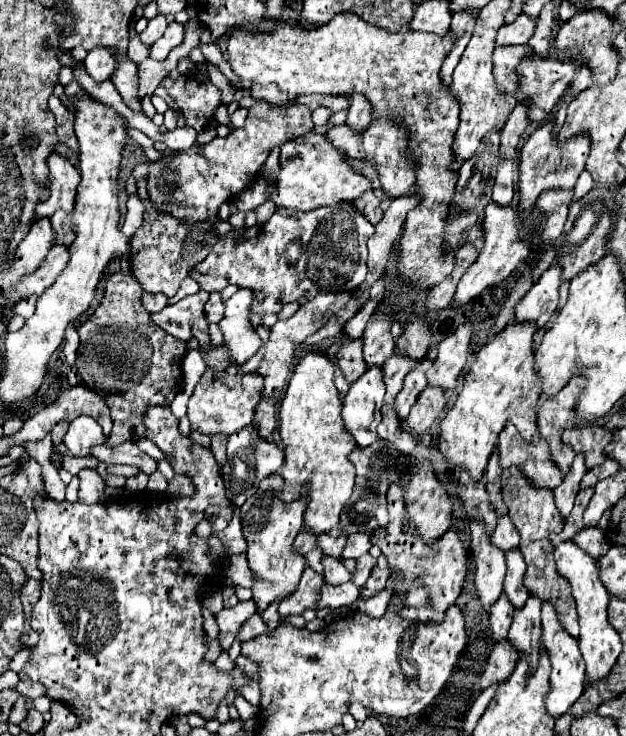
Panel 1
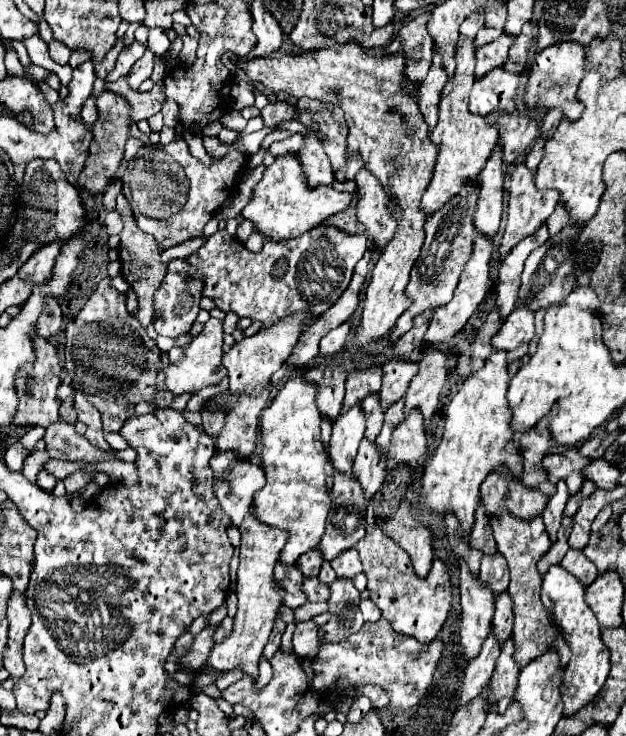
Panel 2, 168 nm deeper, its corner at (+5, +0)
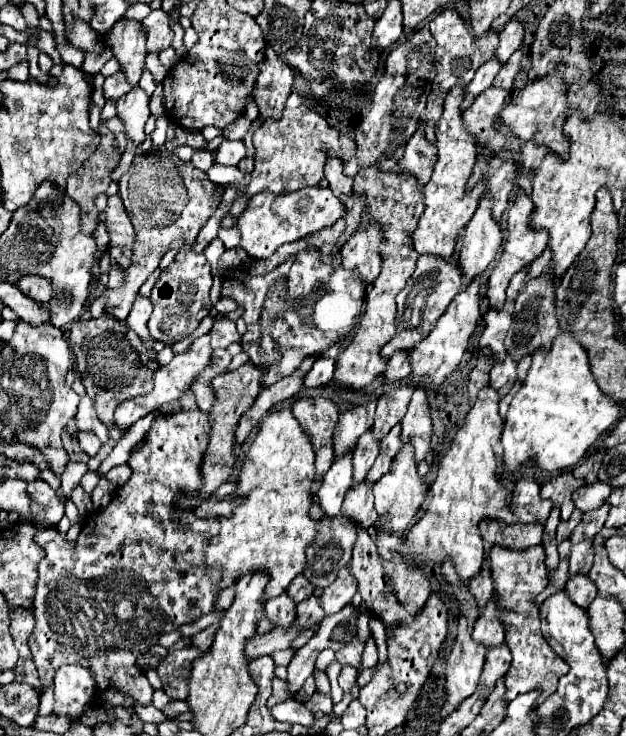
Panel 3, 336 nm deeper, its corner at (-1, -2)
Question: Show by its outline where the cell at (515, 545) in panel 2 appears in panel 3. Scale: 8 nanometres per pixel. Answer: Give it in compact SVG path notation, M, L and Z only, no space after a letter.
M542 543L528 549L508 549L508 547L492 547L490 549L490 569L496 583L496 595L504 611L500 613L500 621L506 625L506 641L512 651L512 665L506 673L506 699L512 701L520 693L526 693L534 687L542 689L542 699L556 691L558 679L568 673L568 663L560 659L546 637L540 631L540 613L536 605L538 593L548 585L548 569L546 569L546 553Z

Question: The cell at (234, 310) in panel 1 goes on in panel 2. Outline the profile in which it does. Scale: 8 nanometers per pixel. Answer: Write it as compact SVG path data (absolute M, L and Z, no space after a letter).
M208 319L202 333L192 339L190 345L184 347L184 359L178 363L170 363L166 369L158 371L156 389L170 391L174 397L184 393L196 393L204 387L218 385L226 377L226 369L222 367L222 321L220 319Z

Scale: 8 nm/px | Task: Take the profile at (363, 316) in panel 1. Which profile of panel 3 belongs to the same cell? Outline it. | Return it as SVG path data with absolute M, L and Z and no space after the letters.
M332 353L320 357L312 369L308 371L306 375L306 381L304 381L304 387L306 389L312 389L312 387L320 387L320 385L326 385L332 381L332 375L334 375L334 369L336 369L336 357L332 357Z

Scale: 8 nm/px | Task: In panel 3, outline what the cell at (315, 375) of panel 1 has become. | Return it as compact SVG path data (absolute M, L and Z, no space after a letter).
M292 407L270 411L268 417L262 419L262 425L250 445L250 451L246 455L246 461L242 465L242 473L238 475L238 491L234 495L246 495L244 503L238 505L232 511L232 517L222 517L220 535L210 541L206 551L206 563L214 565L220 563L222 571L222 589L230 587L234 579L240 575L260 569L270 573L270 583L264 593L264 601L272 599L288 589L292 579L304 571L306 567L306 547L312 543L312 539L318 533L320 521L310 517L312 507L312 483L316 477L314 467L314 447L312 437L304 431L304 427L298 423L298 419L292 415Z

